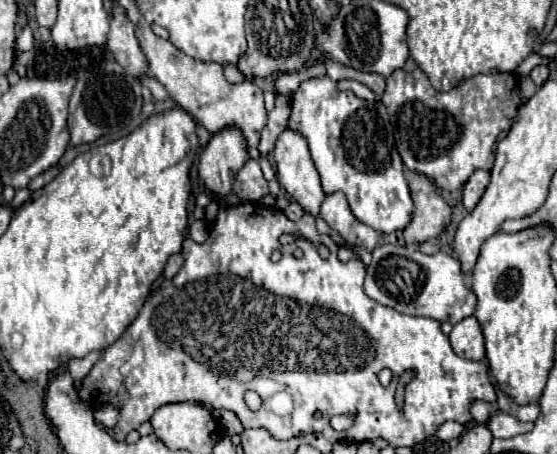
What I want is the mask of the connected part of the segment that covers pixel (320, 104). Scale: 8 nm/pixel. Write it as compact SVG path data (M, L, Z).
M328 75L300 83L292 99L294 109L288 129L306 137L324 193L342 191L348 197L356 219L380 233L404 229L410 223L414 205L404 177L404 163L392 137L392 127L378 115L376 103L358 99L352 91L340 91L336 81Z

